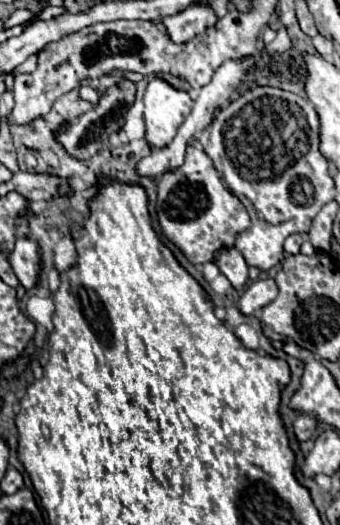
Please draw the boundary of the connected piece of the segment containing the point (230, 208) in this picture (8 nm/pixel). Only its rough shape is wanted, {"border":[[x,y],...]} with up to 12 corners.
{"border":[[195,146],[157,184],[161,232],[195,266],[249,228]]}

